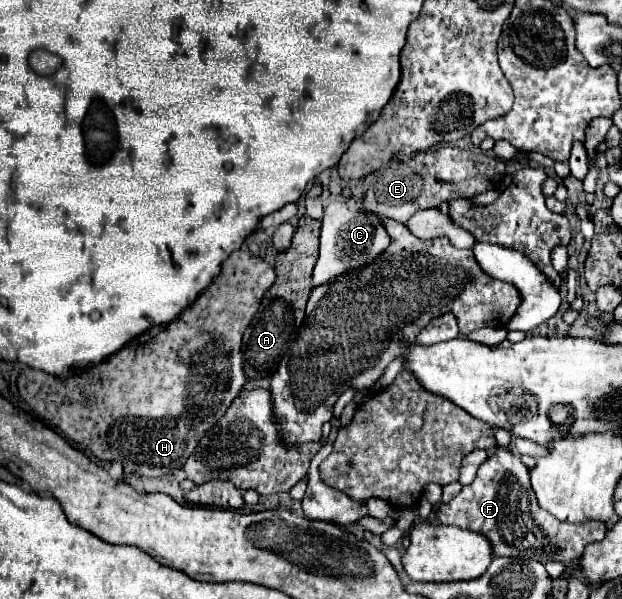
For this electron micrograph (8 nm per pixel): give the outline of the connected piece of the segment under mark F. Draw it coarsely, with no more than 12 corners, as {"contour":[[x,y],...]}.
{"contour":[[503,446],[439,504],[441,524],[481,532],[495,556],[571,564],[599,522],[541,510]]}

